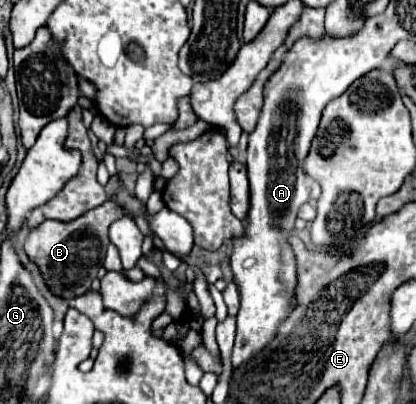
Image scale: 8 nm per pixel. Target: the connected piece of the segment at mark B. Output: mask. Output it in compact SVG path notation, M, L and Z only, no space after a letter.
M107 199L101 207L95 207L93 211L77 217L75 221L45 221L27 235L25 251L29 259L39 265L47 285L53 289L55 295L73 299L91 289L91 281L97 277L109 245L107 229L119 217L123 217L123 209L115 201Z

